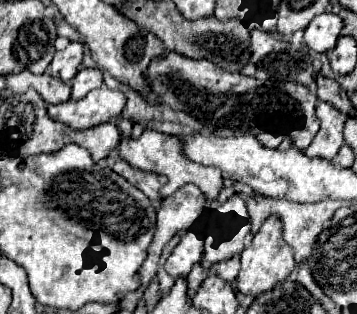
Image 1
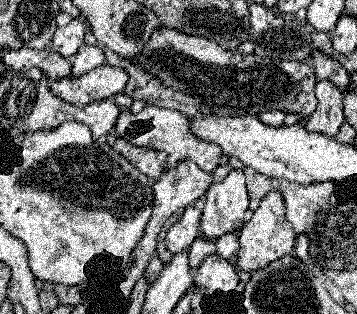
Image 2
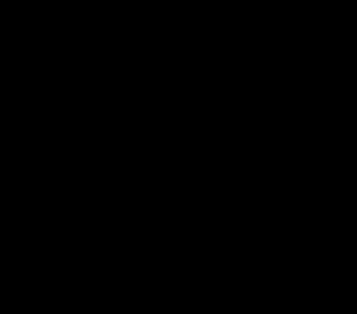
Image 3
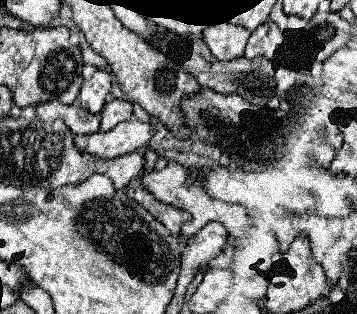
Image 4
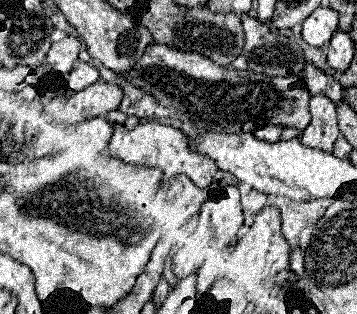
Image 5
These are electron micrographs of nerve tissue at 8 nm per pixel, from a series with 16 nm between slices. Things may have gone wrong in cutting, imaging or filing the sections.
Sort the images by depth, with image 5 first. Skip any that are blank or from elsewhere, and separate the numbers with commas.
5, 2, 1, 4

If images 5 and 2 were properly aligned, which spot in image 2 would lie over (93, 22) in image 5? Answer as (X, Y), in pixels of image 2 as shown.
(99, 5)

